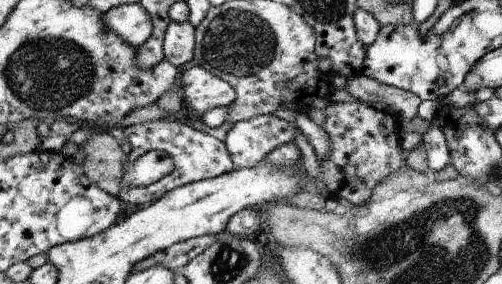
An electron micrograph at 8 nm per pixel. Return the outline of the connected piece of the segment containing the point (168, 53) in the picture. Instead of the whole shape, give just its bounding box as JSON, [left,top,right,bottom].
[163,21,195,67]

